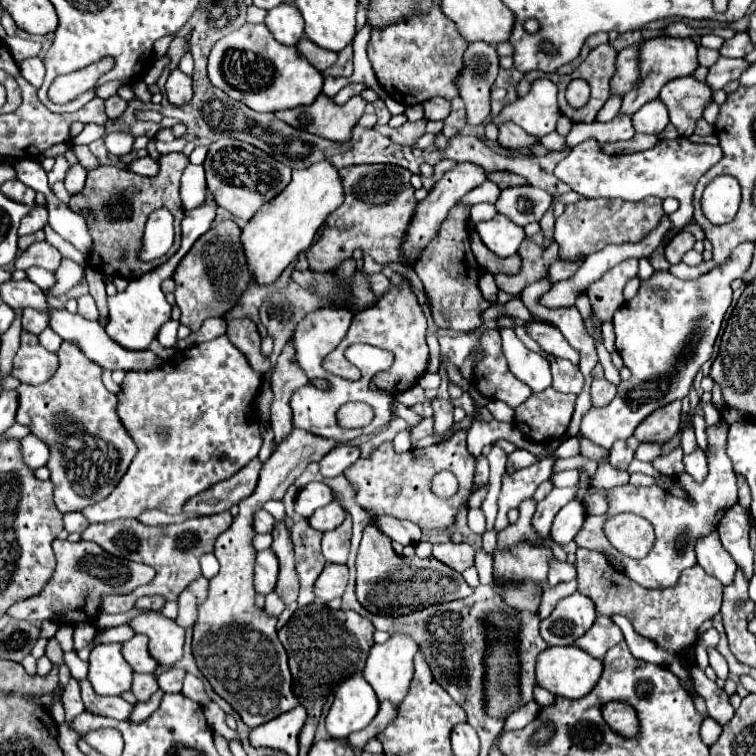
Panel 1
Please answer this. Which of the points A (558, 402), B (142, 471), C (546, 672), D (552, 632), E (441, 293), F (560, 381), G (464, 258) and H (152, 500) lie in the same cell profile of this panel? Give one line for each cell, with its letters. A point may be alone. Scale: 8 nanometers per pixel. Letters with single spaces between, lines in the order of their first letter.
A
B H
C
D
E G
F

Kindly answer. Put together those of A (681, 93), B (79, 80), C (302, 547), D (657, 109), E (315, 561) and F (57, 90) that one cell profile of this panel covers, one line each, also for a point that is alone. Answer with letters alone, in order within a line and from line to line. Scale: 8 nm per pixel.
A
B F
C E
D

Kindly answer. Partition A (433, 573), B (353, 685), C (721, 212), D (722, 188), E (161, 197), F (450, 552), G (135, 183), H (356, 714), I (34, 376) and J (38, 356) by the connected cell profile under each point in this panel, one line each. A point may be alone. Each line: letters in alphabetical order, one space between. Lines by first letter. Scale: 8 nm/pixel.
A
B H
C D
E G
F
I J

